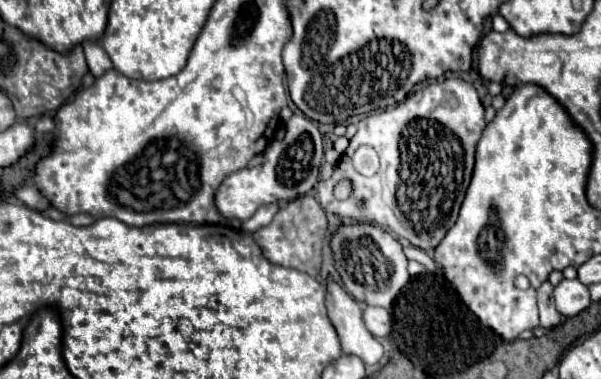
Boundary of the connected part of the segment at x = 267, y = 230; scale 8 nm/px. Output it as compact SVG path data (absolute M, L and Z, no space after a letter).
M307 194L307 196L299 196L291 202L287 202L275 214L275 218L269 226L253 232L253 238L259 244L259 248L263 250L265 258L271 260L273 264L279 264L285 268L295 268L309 276L317 276L319 268L321 268L321 246L323 246L327 226L329 226L327 216L321 210L319 202L311 194Z

